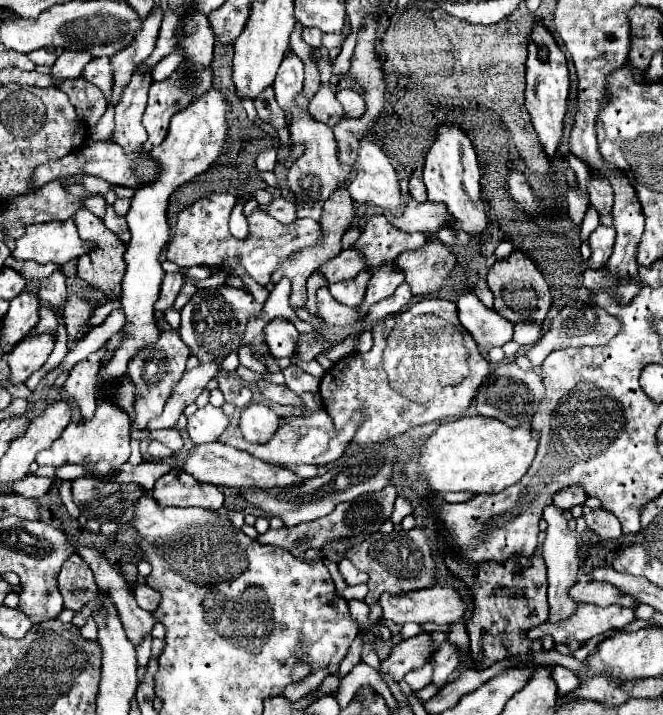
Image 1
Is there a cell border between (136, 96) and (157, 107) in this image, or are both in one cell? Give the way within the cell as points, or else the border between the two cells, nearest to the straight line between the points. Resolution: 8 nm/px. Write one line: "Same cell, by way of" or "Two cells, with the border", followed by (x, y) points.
Two cells, with the border (142, 150), (142, 146), (148, 139), (145, 126), (142, 124), (142, 116), (148, 103), (148, 90), (154, 80)

